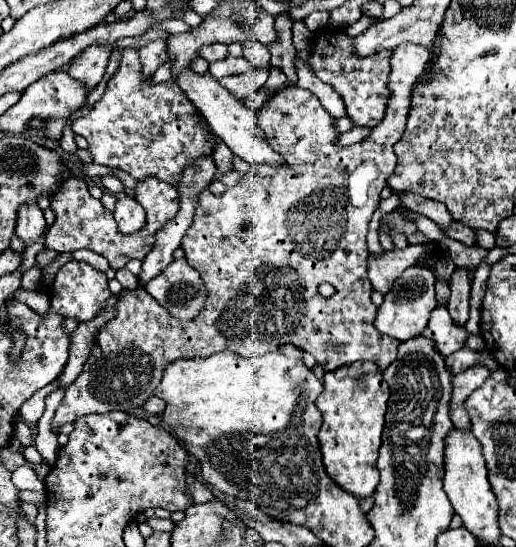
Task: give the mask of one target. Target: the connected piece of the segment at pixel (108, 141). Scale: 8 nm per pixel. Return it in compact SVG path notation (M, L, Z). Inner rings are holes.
M122 48L120 68L106 84L104 96L86 116L72 122L72 130L86 138L94 164L120 168L134 180L158 176L178 186L180 174L192 158L212 154L212 144L198 124L194 104L174 82L152 86L150 78L142 78L136 48Z

